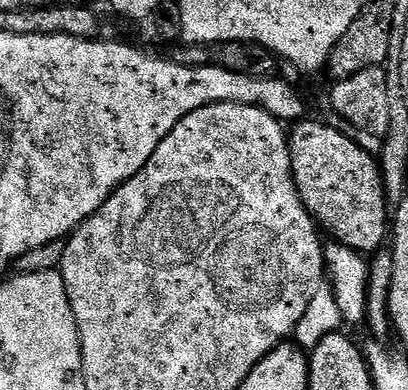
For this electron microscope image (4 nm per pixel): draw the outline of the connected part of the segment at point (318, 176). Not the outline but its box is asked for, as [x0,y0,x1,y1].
[288,120,391,255]

